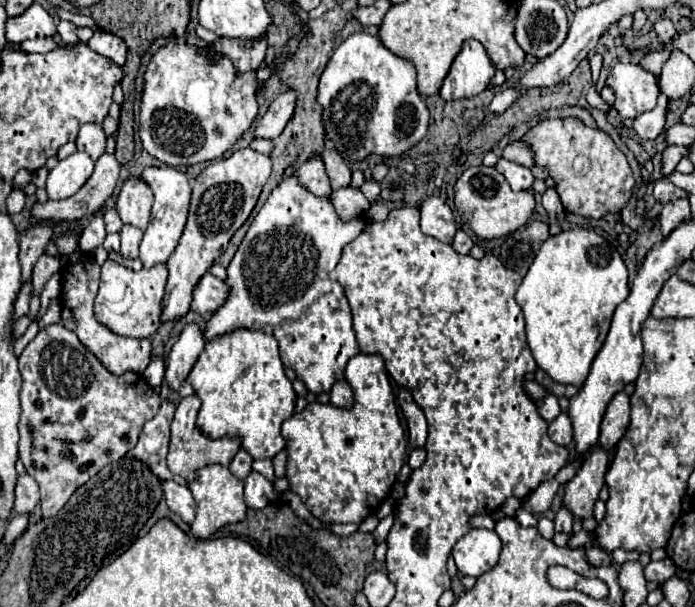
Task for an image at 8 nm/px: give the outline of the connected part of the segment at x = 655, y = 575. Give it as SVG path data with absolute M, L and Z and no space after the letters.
M663 558L663 560L659 560L659 562L653 562L653 560L651 560L651 562L645 566L645 578L647 578L647 580L653 580L653 582L657 582L657 584L669 580L671 576L675 576L675 572L677 572L677 568L675 568L675 564L671 562L671 558Z

